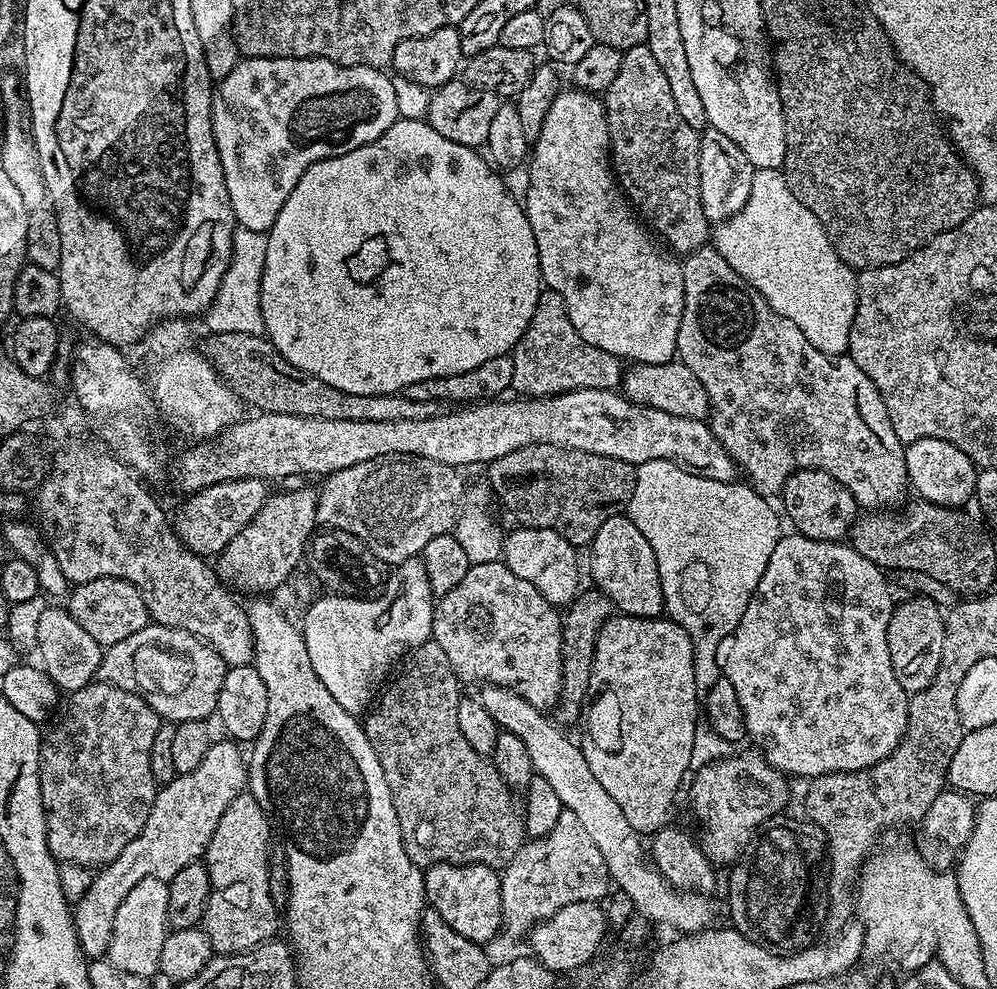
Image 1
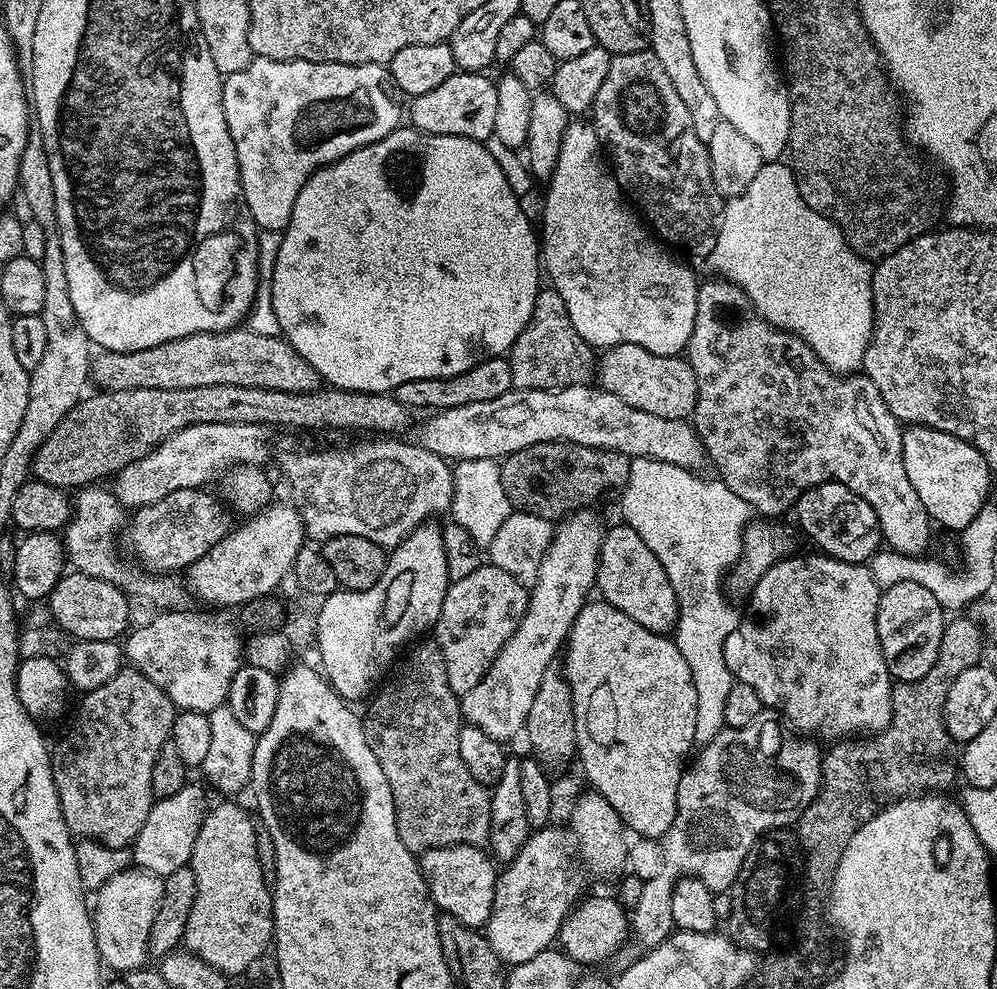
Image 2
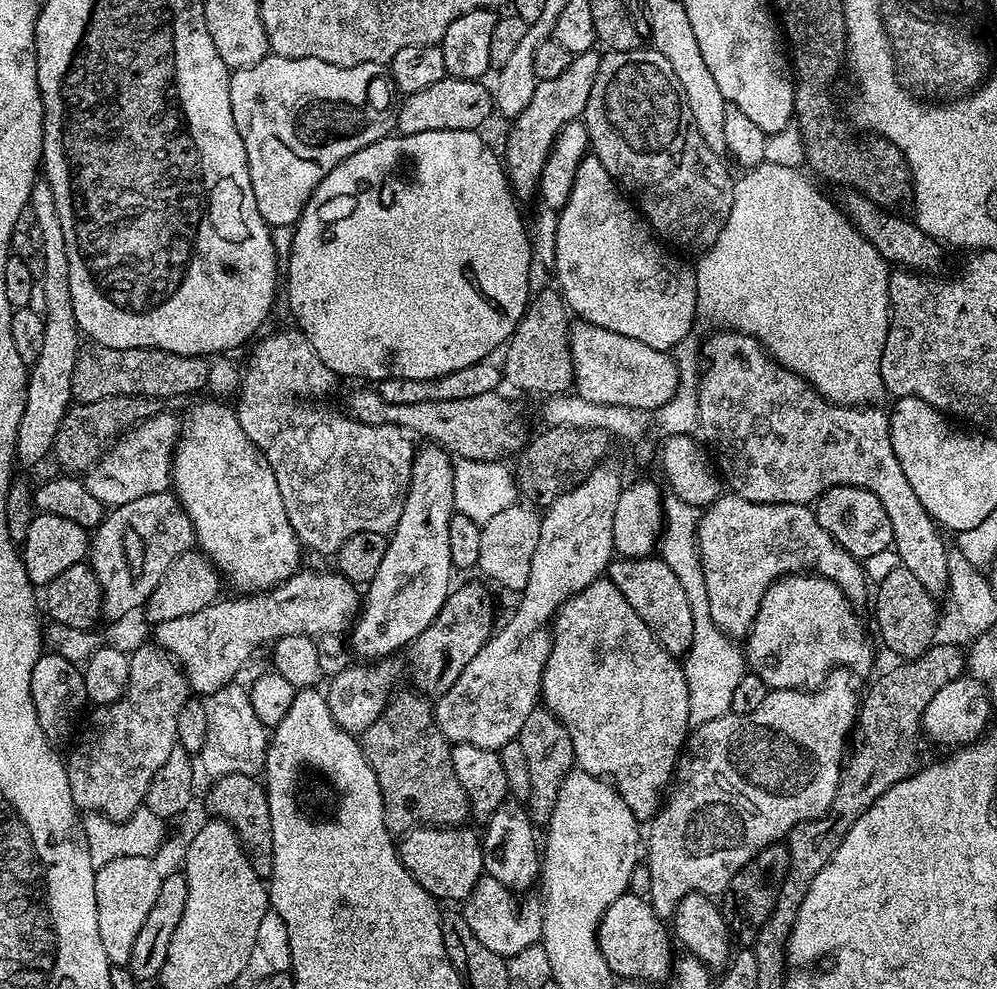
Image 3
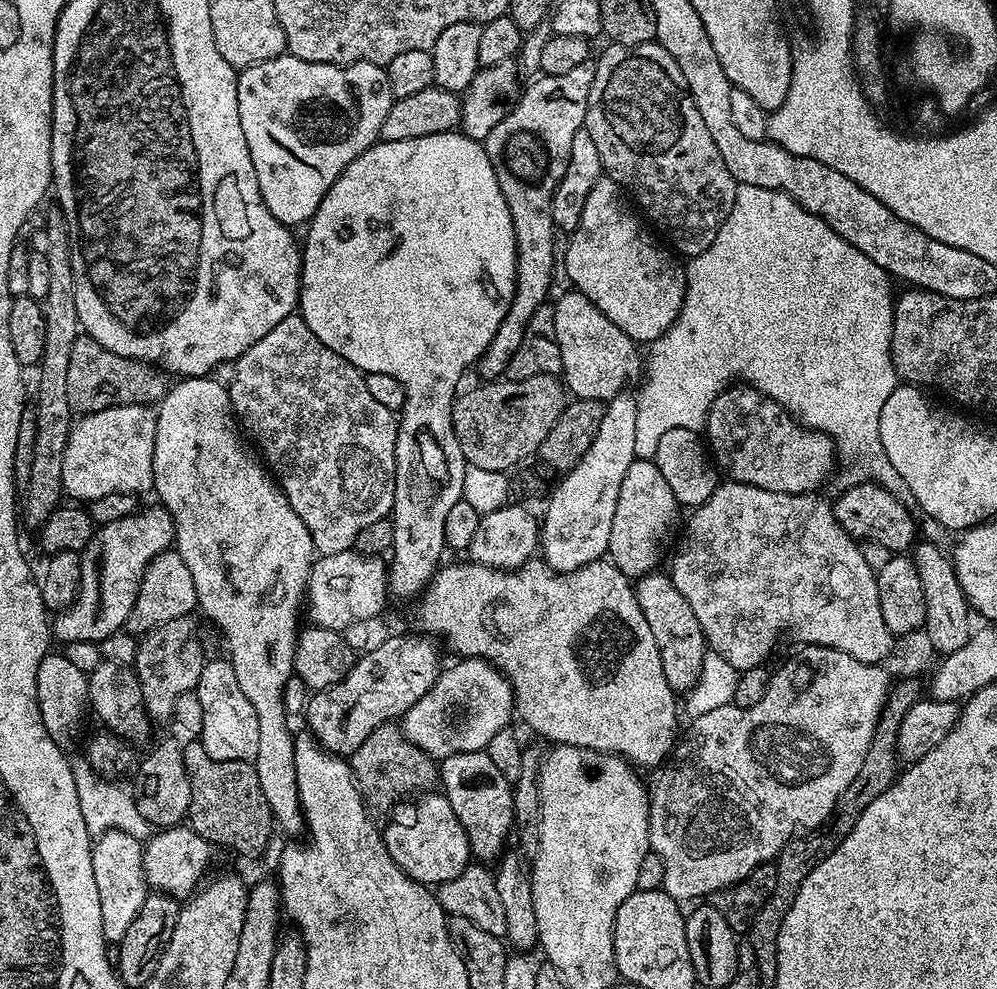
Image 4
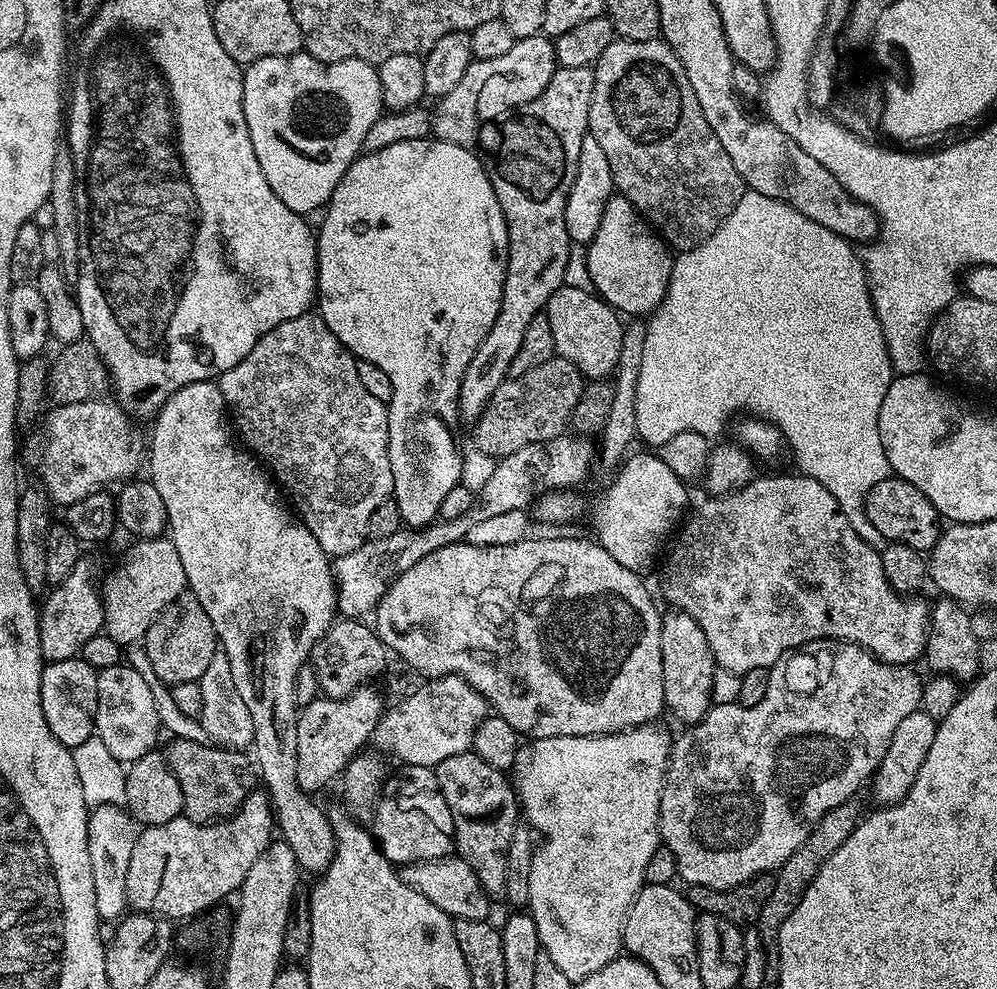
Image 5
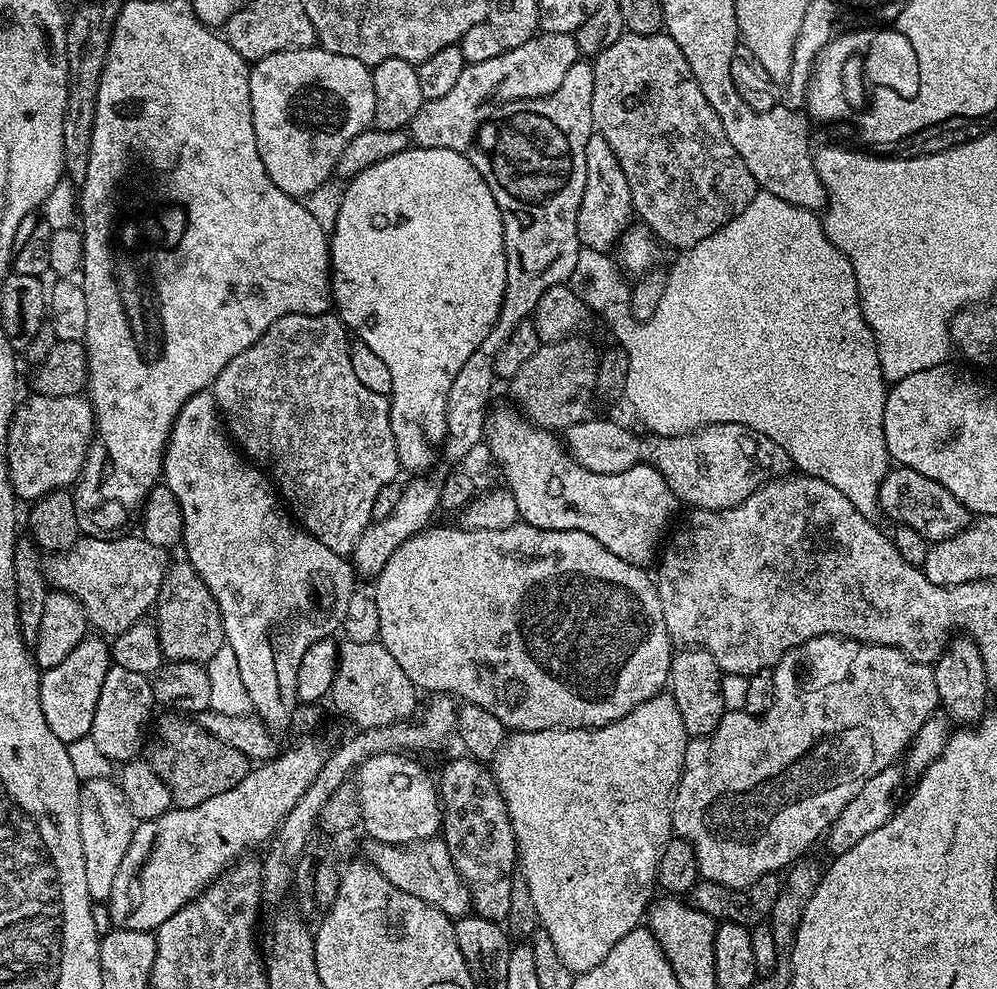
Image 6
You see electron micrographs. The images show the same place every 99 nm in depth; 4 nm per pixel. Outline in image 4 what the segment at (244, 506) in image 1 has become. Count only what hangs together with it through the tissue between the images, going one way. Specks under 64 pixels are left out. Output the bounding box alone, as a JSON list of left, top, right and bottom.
[50,506,176,645]

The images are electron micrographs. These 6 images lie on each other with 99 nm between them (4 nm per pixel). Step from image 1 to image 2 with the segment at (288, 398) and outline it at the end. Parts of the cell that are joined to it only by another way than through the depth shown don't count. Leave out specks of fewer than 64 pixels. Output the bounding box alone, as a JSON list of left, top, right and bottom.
[90,326,322,392]

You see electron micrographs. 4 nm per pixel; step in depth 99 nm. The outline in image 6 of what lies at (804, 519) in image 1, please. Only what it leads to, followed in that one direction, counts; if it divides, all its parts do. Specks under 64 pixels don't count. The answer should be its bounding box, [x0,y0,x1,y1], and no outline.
[878,466,974,542]

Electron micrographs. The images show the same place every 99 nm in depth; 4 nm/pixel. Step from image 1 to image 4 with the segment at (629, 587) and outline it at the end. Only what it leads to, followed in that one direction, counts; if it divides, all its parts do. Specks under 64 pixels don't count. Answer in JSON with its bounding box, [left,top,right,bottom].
[634,570,706,694]

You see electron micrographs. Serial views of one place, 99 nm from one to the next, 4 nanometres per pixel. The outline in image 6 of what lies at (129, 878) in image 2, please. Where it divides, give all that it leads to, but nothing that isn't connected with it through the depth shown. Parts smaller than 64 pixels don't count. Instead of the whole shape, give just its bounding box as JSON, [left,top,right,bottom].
[78,779,133,902]

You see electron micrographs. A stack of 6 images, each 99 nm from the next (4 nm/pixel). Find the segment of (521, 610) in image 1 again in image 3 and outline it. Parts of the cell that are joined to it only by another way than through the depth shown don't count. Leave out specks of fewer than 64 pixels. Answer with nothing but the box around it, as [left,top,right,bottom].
[408,583,494,694]

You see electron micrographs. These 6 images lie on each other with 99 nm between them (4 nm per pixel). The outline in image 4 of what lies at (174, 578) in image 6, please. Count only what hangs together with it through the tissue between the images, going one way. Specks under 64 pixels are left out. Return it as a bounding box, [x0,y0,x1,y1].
[134,615,206,721]

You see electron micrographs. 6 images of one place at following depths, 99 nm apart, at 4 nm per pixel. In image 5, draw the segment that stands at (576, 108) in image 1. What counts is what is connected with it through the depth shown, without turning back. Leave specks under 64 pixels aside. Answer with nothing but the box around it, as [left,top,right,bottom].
[586,194,673,318]

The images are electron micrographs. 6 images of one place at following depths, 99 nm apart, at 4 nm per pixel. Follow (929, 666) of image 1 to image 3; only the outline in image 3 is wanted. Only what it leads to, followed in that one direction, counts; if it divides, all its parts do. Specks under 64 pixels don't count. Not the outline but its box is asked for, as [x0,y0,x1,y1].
[873,566,939,659]

